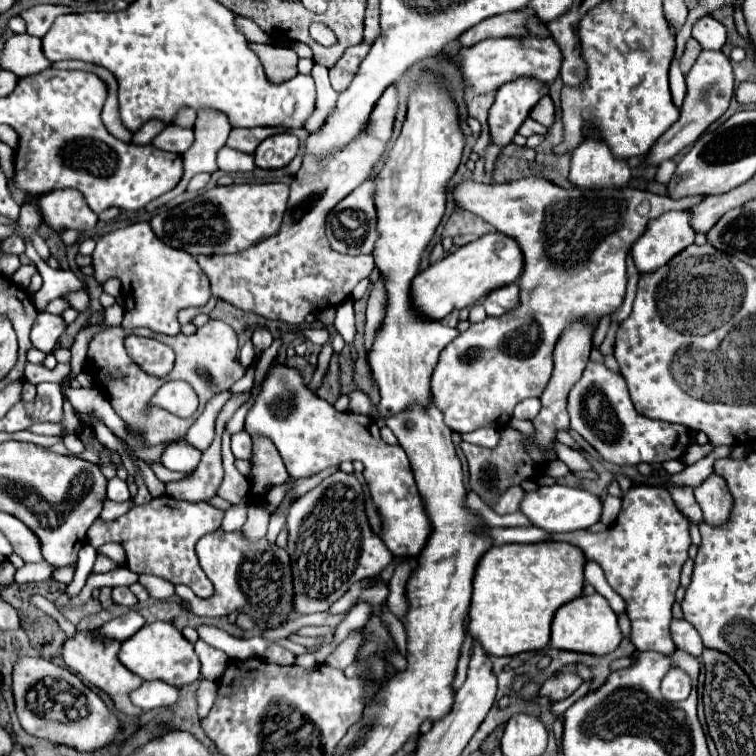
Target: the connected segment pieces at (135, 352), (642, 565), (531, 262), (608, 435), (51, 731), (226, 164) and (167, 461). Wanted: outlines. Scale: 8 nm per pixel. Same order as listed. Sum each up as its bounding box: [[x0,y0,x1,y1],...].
[[125,337,175,377],[555,485,691,653],[431,177,706,433],[567,363,689,467],[13,657,119,751],[217,147,255,173],[161,437,201,473]]

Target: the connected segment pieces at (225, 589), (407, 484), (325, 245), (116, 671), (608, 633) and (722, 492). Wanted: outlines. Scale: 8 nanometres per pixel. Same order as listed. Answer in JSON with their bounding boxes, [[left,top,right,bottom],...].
[[175,529,295,629],[245,363,431,557],[179,85,397,325],[63,631,143,717],[551,593,623,655],[695,473,731,525]]

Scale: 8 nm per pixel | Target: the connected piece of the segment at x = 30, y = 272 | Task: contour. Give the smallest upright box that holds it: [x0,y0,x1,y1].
[13,263,37,285]

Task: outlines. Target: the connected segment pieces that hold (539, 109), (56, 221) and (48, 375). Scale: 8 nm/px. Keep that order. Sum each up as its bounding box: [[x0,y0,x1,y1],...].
[[531,95,555,127],[39,189,97,233],[24,362,70,385]]

